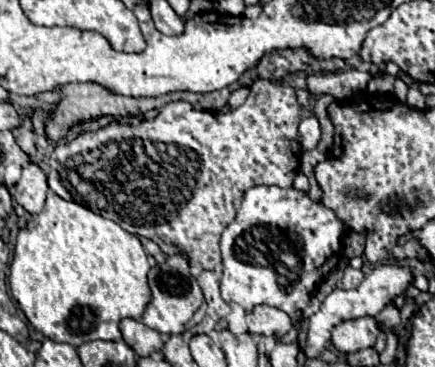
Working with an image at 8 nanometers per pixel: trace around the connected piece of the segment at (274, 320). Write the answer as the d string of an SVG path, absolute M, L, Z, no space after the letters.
M256 306L252 312L246 314L246 322L248 332L270 338L280 338L292 328L292 318L286 312L270 306Z

